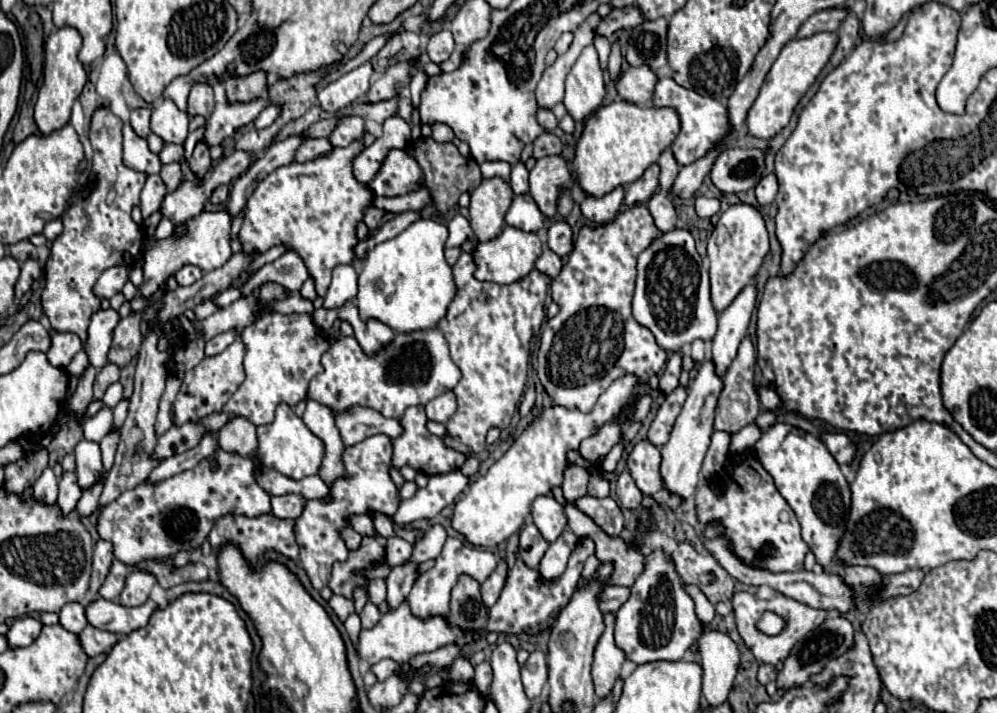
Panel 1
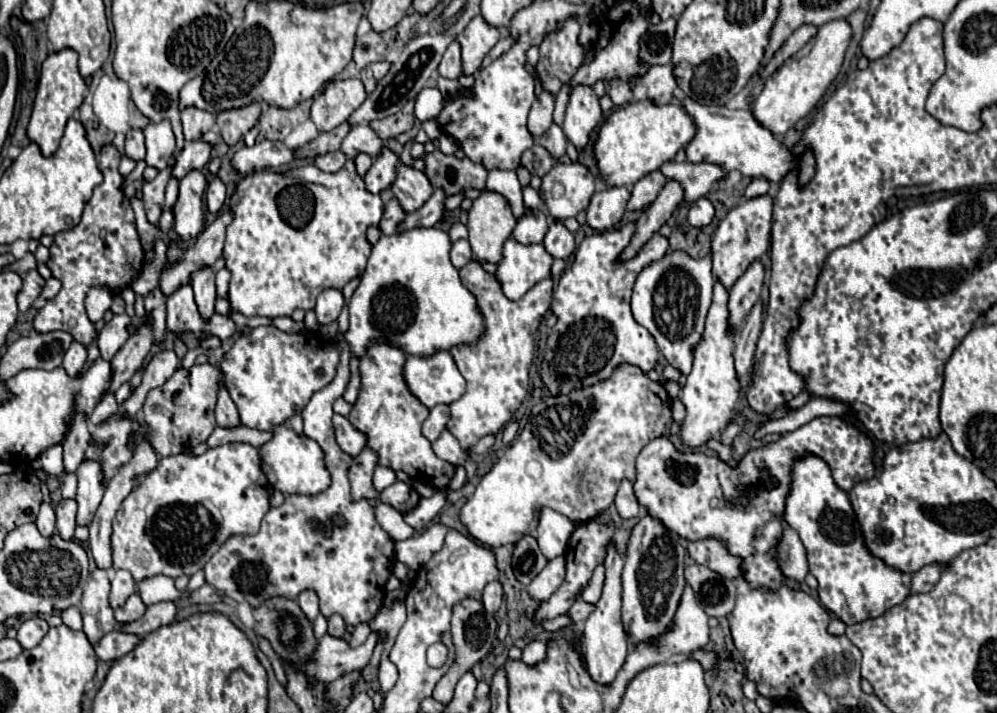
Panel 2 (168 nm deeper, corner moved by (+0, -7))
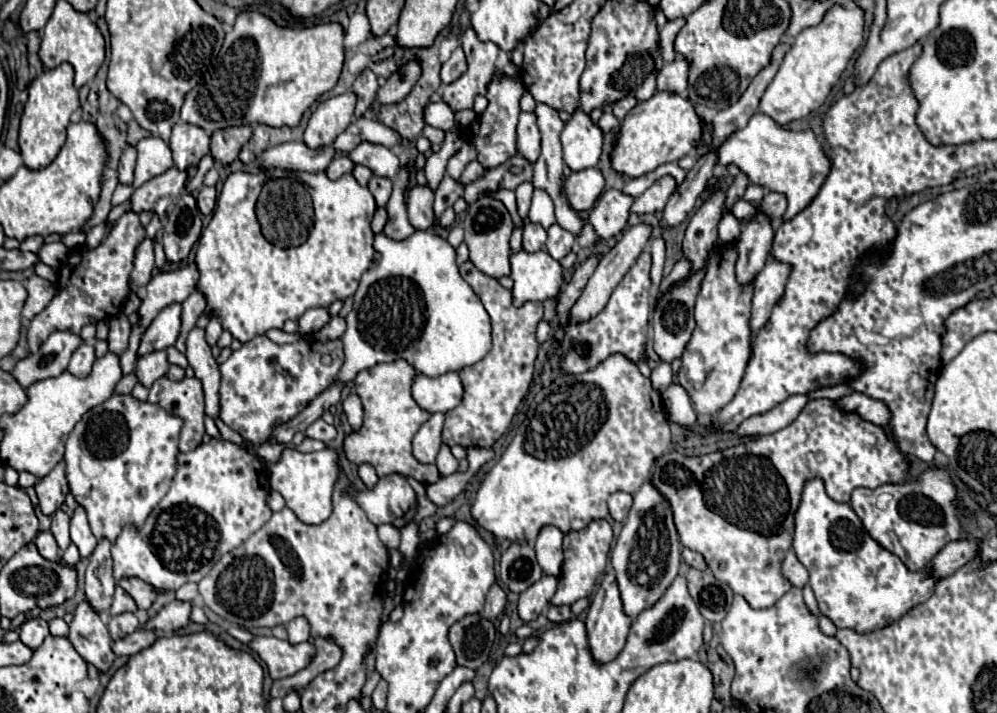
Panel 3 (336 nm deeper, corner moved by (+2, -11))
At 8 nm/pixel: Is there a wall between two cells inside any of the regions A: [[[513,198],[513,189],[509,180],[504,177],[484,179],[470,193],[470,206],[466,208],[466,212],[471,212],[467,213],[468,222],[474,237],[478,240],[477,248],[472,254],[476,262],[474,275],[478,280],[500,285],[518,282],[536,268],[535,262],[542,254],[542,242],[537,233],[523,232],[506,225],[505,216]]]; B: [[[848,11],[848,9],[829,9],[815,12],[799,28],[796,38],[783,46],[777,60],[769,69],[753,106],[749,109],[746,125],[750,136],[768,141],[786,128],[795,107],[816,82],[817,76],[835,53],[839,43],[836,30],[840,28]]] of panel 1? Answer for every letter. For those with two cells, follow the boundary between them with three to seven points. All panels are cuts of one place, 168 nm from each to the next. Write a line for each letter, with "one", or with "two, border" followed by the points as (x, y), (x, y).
A: two, border (505, 224), (500, 233), (493, 239), (478, 243)
B: two, border (835, 32), (819, 31), (807, 37), (796, 38)

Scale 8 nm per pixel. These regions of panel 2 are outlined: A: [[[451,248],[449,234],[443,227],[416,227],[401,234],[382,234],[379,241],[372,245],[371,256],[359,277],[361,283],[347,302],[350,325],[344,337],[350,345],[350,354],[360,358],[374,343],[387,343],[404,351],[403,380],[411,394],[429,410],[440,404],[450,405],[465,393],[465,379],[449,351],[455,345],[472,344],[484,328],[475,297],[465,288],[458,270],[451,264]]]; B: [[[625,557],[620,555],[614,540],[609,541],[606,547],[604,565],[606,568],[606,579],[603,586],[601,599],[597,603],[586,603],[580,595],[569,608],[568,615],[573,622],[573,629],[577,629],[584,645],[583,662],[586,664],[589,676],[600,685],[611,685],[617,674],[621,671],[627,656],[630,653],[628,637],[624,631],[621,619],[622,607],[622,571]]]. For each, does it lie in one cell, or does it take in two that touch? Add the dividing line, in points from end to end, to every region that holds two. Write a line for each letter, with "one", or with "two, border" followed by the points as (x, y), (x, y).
A: two, border (448, 351), (440, 349), (427, 355), (406, 354)
B: two, border (594, 604), (594, 608), (587, 617), (580, 633)

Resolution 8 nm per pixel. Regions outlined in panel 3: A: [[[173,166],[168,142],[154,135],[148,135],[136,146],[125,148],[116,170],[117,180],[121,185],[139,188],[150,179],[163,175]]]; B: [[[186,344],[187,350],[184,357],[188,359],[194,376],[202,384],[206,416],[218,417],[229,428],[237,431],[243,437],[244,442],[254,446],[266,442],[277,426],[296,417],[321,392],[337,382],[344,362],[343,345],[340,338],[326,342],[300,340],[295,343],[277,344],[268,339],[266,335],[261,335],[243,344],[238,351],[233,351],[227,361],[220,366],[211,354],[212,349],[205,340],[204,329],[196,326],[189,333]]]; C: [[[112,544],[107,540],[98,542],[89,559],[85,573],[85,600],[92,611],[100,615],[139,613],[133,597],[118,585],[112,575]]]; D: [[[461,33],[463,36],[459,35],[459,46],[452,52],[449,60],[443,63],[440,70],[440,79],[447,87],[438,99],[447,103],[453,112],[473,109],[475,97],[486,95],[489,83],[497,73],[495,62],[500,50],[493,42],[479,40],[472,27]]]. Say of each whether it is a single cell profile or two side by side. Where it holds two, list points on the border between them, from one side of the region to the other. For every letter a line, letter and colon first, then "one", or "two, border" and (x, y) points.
A: two, border (134, 147), (135, 166), (132, 184)
B: two, border (218, 366), (220, 375), (218, 416)
C: two, border (117, 585), (114, 587), (112, 602), (107, 609), (107, 613)
D: two, border (461, 44), (467, 68), (454, 81), (446, 84)

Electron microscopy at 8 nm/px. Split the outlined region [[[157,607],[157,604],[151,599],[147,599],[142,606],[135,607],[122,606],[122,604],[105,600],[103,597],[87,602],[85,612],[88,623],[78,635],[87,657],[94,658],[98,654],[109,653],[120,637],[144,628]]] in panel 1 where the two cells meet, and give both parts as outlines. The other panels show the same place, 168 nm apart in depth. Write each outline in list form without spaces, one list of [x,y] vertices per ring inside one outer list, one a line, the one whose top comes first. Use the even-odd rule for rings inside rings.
[[[99,597],[87,602],[85,612],[89,624],[122,637],[144,628],[157,607],[151,599],[147,599],[142,606],[127,607]]]
[[[87,623],[79,633],[79,640],[88,658],[94,658],[98,654],[109,653],[113,646],[120,640],[120,636],[107,630],[100,630]]]

